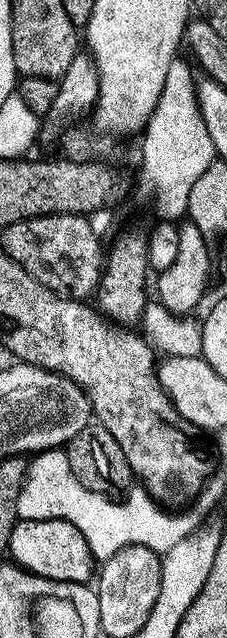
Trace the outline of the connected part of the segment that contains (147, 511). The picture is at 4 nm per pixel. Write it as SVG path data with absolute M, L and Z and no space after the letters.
M66 454L39 457L30 464L28 480L18 501L18 513L22 522L61 520L72 524L85 537L96 560L103 563L129 547L145 547L155 554L166 555L201 527L203 518L199 514L167 513L168 510L151 498L149 491L136 488L128 490L127 500L117 504L107 495L88 490L76 477Z

